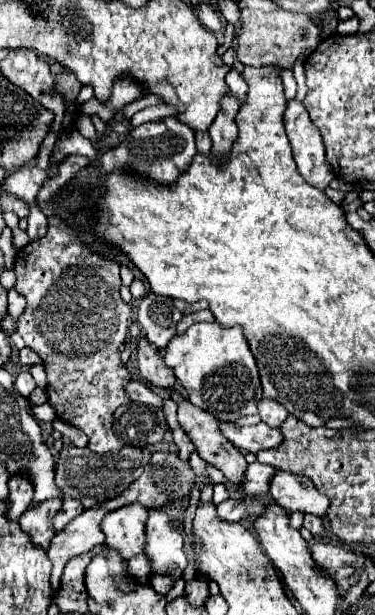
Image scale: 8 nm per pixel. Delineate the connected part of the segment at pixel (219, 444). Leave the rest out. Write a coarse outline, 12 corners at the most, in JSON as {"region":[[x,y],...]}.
{"region":[[178,392],[178,422],[208,464],[242,484],[246,460],[210,412]]}

